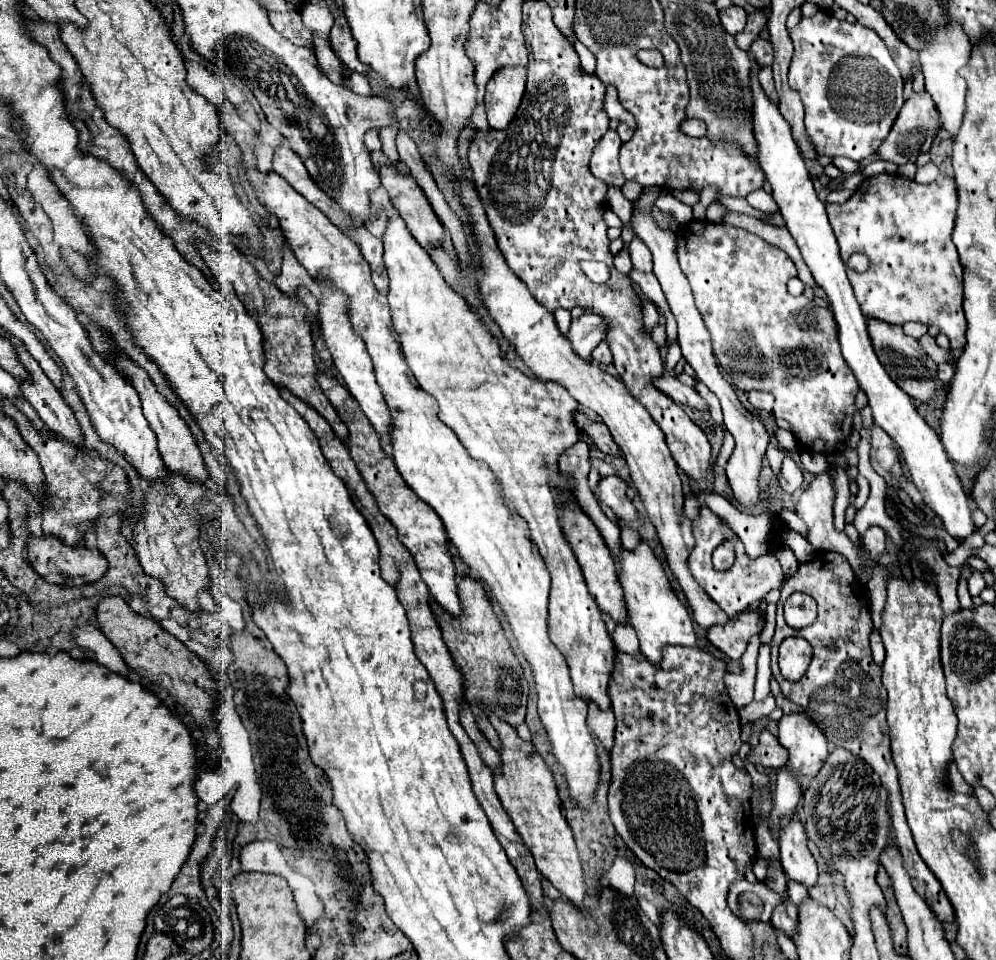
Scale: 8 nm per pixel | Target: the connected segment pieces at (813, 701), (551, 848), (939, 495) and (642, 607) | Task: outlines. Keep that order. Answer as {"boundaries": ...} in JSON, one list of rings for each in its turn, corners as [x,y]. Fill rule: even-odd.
{"boundaries":[[[[822,552],[814,560],[800,564],[796,574],[788,578],[782,586],[780,600],[778,600],[778,616],[776,616],[776,634],[772,638],[772,674],[778,680],[778,684],[782,684],[780,688],[784,696],[790,702],[798,704],[814,720],[814,724],[824,732],[824,736],[828,738],[832,746],[844,748],[850,754],[856,754],[880,776],[888,792],[888,800],[890,800],[888,814],[892,820],[896,844],[900,846],[904,854],[904,866],[908,866],[908,872],[912,874],[912,884],[916,886],[916,892],[928,900],[934,914],[938,914],[938,920],[942,922],[946,930],[946,940],[954,940],[956,920],[952,918],[952,904],[948,902],[936,876],[928,870],[928,866],[920,858],[912,832],[906,822],[906,812],[902,806],[902,794],[900,794],[900,784],[898,784],[898,770],[894,766],[892,750],[890,750],[890,734],[888,734],[888,724],[886,724],[888,700],[886,700],[886,690],[880,678],[882,668],[872,660],[872,652],[870,652],[872,628],[874,626],[870,618],[870,608],[868,608],[868,594],[866,594],[864,584],[856,578],[850,562],[846,560],[846,556],[838,552]],[[794,592],[814,596],[818,604],[816,622],[802,630],[790,628],[784,622],[784,614],[782,614],[782,606],[786,598]],[[788,636],[804,636],[812,644],[812,650],[814,650],[808,672],[798,682],[784,680],[778,668],[778,646]]],[[[488,714],[488,716],[502,742],[502,768],[500,768],[500,774],[494,776],[496,794],[504,810],[508,812],[510,820],[514,822],[522,842],[532,852],[536,860],[536,868],[542,872],[542,876],[548,878],[552,886],[558,888],[572,904],[576,904],[578,908],[584,908],[586,882],[584,882],[582,860],[580,860],[576,842],[572,838],[572,830],[566,818],[562,816],[562,806],[560,806],[554,778],[530,742],[524,742],[510,724],[502,722],[494,714]]],[[[752,60],[750,68],[750,90],[752,90],[752,126],[754,126],[754,138],[758,144],[758,162],[766,174],[766,180],[772,186],[772,198],[780,206],[780,212],[786,220],[786,228],[796,240],[802,258],[806,266],[810,268],[814,282],[826,292],[834,320],[838,324],[838,340],[842,346],[842,356],[846,364],[850,366],[852,374],[856,376],[860,388],[866,392],[870,400],[870,408],[874,414],[874,424],[878,424],[884,432],[890,434],[890,438],[896,442],[896,446],[902,452],[904,462],[908,464],[908,470],[912,474],[912,482],[920,490],[926,506],[942,520],[942,528],[954,536],[956,540],[966,540],[976,532],[976,526],[972,522],[972,510],[970,510],[970,498],[962,488],[962,482],[956,476],[954,466],[944,458],[944,448],[934,432],[934,428],[918,414],[912,398],[904,394],[896,386],[896,382],[888,376],[884,366],[880,364],[872,340],[868,336],[868,324],[866,316],[854,296],[852,284],[846,276],[846,266],[840,260],[838,254],[838,242],[834,236],[834,230],[828,222],[828,214],[824,204],[818,200],[818,194],[812,186],[810,174],[804,166],[800,148],[794,142],[792,128],[786,122],[786,118],[780,114],[778,106],[770,102],[770,98],[764,94],[760,82],[758,82],[760,64]]],[[[640,542],[634,552],[622,550],[618,578],[624,588],[624,600],[630,612],[630,624],[636,630],[640,640],[640,650],[650,664],[660,668],[666,646],[688,646],[688,648],[696,646],[692,618],[686,606],[674,594],[660,560],[652,554],[648,544]]]]}

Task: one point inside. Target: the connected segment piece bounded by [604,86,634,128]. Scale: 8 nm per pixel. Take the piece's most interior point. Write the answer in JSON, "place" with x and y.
{"place":[612,106]}

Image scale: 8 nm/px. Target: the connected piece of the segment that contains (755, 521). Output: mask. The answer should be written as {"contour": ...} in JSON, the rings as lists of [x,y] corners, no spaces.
{"contour":[[[696,492],[696,500],[704,502],[714,514],[718,514],[720,518],[726,520],[726,524],[736,532],[736,536],[744,542],[746,546],[746,554],[750,558],[760,558],[762,554],[768,552],[768,538],[772,534],[774,522],[768,514],[746,514],[740,512],[734,504],[730,504],[732,500],[722,498],[714,492]]]}

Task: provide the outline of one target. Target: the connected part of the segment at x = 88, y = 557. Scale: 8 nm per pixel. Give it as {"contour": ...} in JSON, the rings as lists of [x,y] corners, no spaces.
{"contour":[[[28,536],[28,558],[30,558],[30,564],[32,568],[42,576],[46,578],[48,582],[54,582],[54,584],[72,584],[72,586],[80,586],[80,584],[86,584],[86,582],[94,582],[98,580],[106,568],[108,568],[108,562],[106,558],[102,558],[100,550],[90,550],[86,546],[68,546],[64,544],[58,536]]]}

